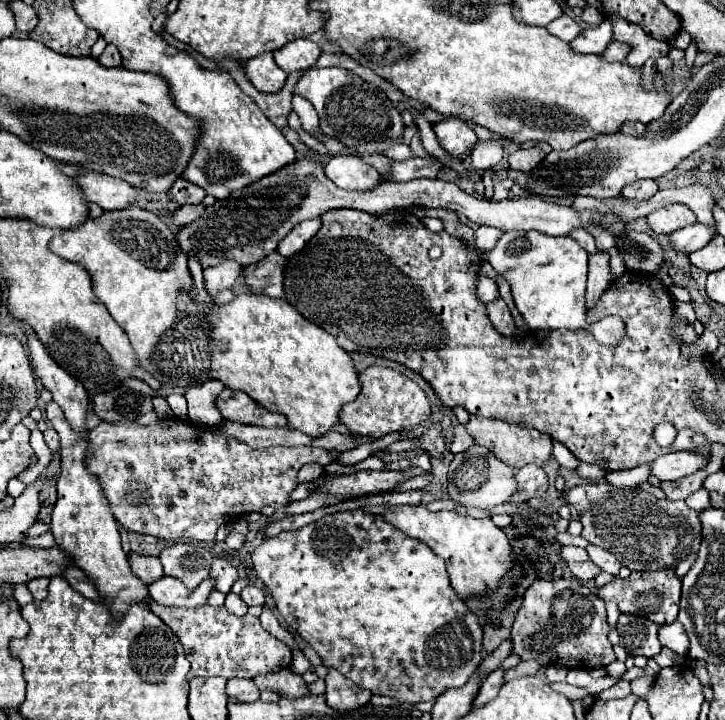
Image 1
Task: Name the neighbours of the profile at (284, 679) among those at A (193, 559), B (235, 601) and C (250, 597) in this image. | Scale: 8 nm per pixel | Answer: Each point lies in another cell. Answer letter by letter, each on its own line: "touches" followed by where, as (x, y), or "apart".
A: apart
B: apart
C: apart

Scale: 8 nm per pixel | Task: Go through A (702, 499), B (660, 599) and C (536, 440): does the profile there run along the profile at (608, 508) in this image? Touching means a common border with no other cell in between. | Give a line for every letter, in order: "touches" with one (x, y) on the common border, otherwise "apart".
A: touches (690, 507)
B: touches (653, 570)
C: apart

